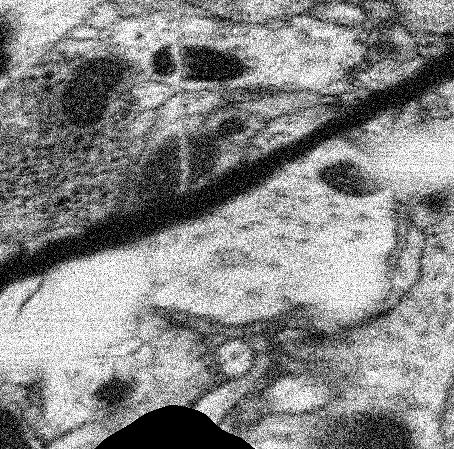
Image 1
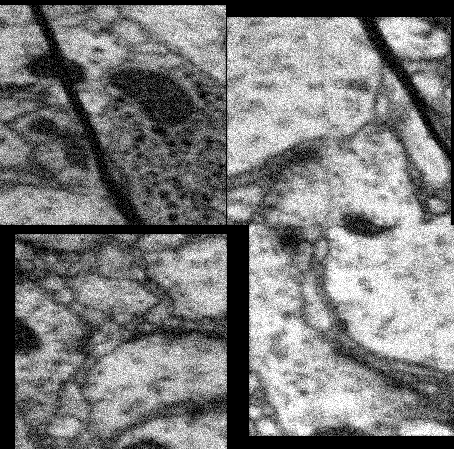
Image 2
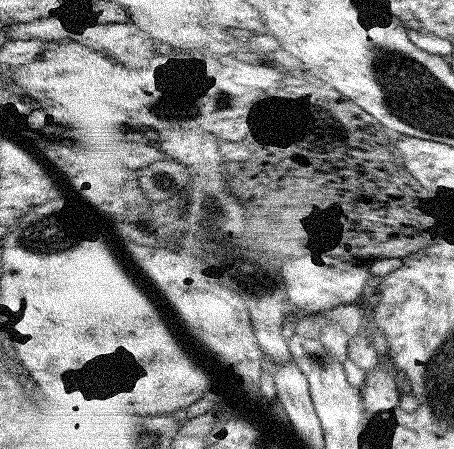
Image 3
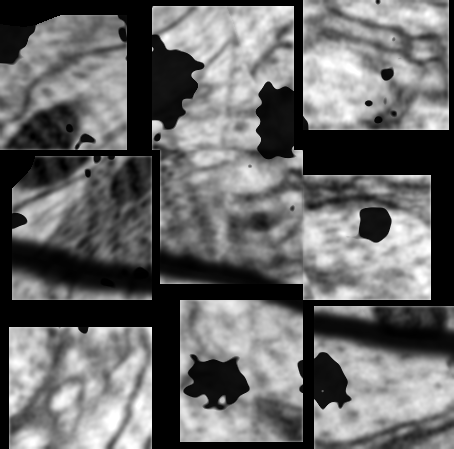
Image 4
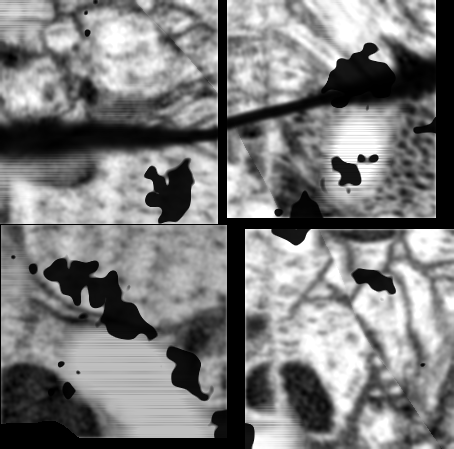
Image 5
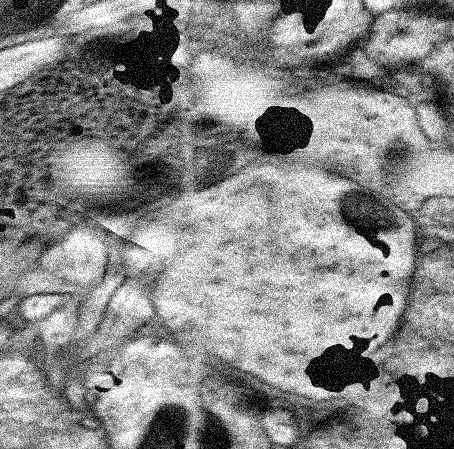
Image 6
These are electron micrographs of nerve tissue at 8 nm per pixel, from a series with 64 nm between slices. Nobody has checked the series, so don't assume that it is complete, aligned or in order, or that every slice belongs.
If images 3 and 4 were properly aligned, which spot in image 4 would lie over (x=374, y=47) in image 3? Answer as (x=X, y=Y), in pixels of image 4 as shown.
(x=65, y=110)

